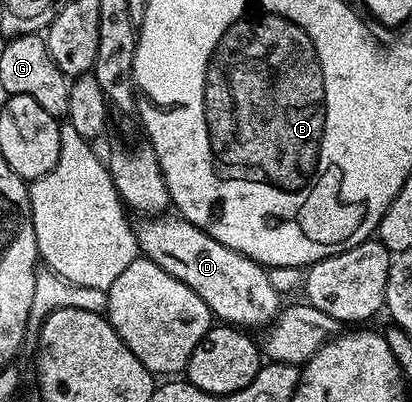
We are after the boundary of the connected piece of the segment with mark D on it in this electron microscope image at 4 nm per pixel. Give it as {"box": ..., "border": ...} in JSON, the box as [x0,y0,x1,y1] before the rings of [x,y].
{"box":[139,216,280,328],"border":[[[160,216],[147,221],[150,223],[140,230],[139,251],[164,268],[164,272],[188,284],[188,288],[192,288],[192,292],[208,304],[211,315],[219,323],[235,328],[269,327],[280,313],[280,295],[272,284],[268,284],[266,270],[245,254],[237,254],[181,217],[168,217]]]}

